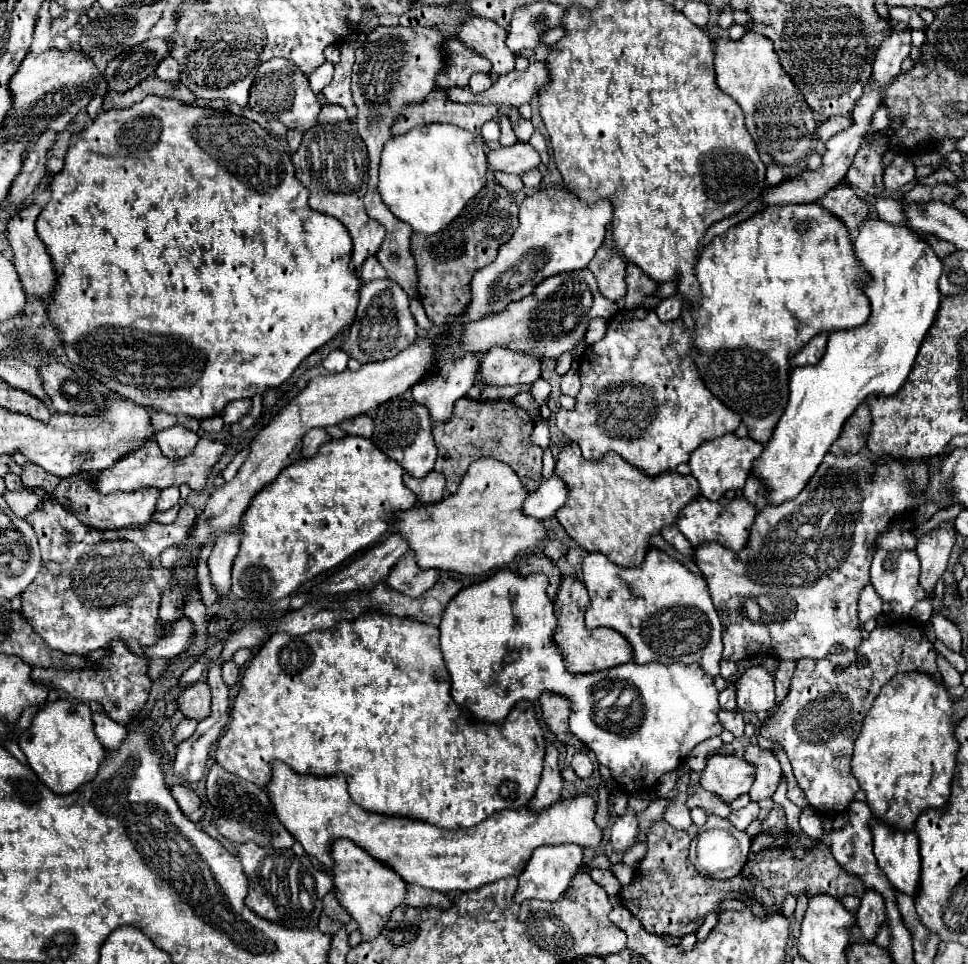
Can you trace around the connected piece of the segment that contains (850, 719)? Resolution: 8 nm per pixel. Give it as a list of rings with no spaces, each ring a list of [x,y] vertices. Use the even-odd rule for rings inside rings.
[[[913,620],[877,626],[855,652],[845,650],[821,660],[797,660],[789,694],[759,732],[783,746],[799,788],[817,812],[841,814],[849,808],[859,790],[859,782],[851,772],[851,754],[855,738],[863,726],[863,718],[869,714],[879,690],[897,672],[909,670],[923,670],[941,678],[935,666],[935,648]],[[857,652],[865,652],[869,660],[865,668],[855,666]]]

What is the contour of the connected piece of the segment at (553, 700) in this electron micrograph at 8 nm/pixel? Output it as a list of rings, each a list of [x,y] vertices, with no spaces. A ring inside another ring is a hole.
[[[543,694],[541,702],[541,716],[545,720],[545,724],[549,726],[549,730],[555,734],[555,738],[559,742],[571,744],[575,748],[583,748],[583,744],[575,738],[575,734],[569,732],[567,720],[569,720],[569,702],[557,694]]]

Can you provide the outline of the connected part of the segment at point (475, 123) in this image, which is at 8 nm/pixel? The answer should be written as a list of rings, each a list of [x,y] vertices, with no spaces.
[[[437,88],[433,90],[433,94],[429,94],[429,98],[425,98],[425,102],[417,104],[417,106],[411,106],[403,112],[403,116],[393,124],[393,134],[405,134],[417,126],[423,126],[423,124],[433,124],[433,122],[439,122],[439,124],[453,124],[457,128],[463,128],[463,130],[469,130],[473,136],[481,136],[481,126],[487,122],[487,120],[495,120],[495,118],[501,118],[501,116],[509,116],[513,110],[517,110],[515,106],[477,106],[477,104],[461,104],[461,102],[453,102],[449,100],[447,92]]]

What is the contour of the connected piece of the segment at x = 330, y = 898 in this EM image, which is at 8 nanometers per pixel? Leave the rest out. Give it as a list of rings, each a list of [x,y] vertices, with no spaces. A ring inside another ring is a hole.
[[[329,892],[329,894],[323,898],[323,914],[325,914],[325,916],[329,916],[331,920],[341,922],[341,924],[351,922],[349,912],[341,906],[341,902],[339,902],[339,900],[337,900],[337,896],[335,896],[335,892]]]

